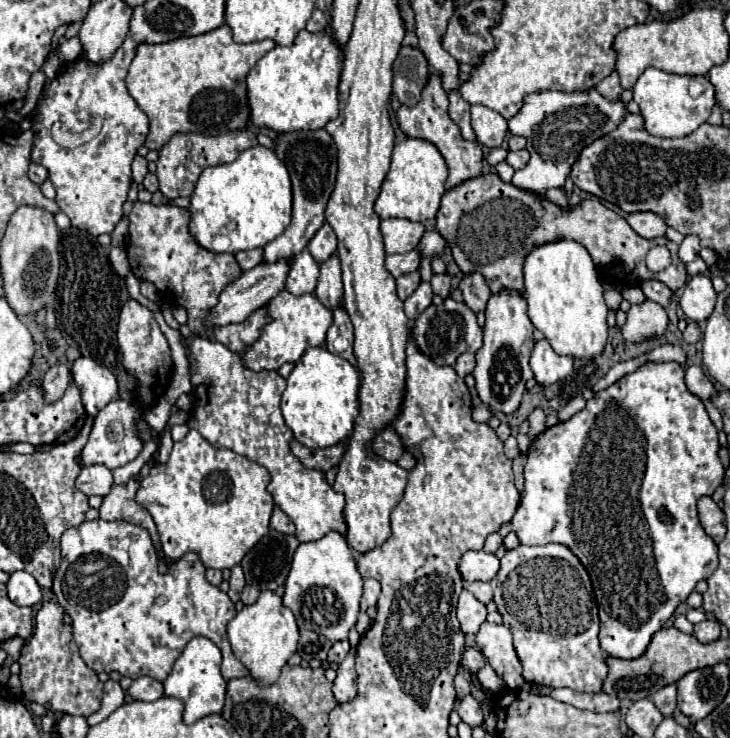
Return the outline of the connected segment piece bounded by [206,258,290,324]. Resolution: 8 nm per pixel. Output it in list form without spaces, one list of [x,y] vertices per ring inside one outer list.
[[[280,258],[276,262],[258,264],[256,268],[244,272],[238,280],[228,284],[228,288],[224,288],[224,292],[220,294],[220,300],[218,300],[216,308],[210,312],[206,324],[236,324],[236,322],[246,320],[256,308],[268,304],[272,300],[272,296],[276,296],[276,292],[284,290],[288,268],[290,268],[290,258]]]

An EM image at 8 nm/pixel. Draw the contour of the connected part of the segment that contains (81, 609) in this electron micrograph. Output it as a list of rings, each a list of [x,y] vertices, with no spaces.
[[[104,520],[82,522],[78,528],[68,528],[60,538],[60,548],[62,564],[54,576],[54,596],[58,604],[64,608],[64,612],[72,618],[74,640],[80,646],[80,656],[92,670],[118,670],[122,676],[130,676],[132,680],[140,676],[150,676],[162,682],[170,674],[172,664],[182,654],[186,642],[194,636],[206,636],[214,640],[222,650],[224,680],[248,676],[248,670],[242,662],[236,660],[226,638],[226,624],[236,616],[236,608],[228,594],[208,584],[204,576],[206,568],[200,564],[196,554],[186,554],[182,560],[170,566],[168,574],[162,576],[158,572],[156,550],[144,528]]]

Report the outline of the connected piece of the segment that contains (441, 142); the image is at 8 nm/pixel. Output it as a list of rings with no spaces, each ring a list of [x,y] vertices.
[[[430,74],[424,90],[422,90],[422,98],[418,104],[414,106],[400,106],[400,110],[396,112],[398,118],[398,126],[402,128],[402,132],[408,138],[422,138],[432,142],[438,152],[444,156],[446,164],[448,164],[448,180],[446,180],[446,190],[456,188],[458,184],[476,178],[482,174],[482,148],[478,144],[478,140],[464,140],[460,134],[460,128],[450,120],[448,116],[448,96],[442,88],[442,80],[434,74]]]

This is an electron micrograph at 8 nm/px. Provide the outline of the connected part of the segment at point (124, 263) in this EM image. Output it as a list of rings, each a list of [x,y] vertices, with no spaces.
[[[112,248],[110,250],[110,264],[116,270],[118,276],[126,276],[130,272],[128,260],[126,260],[126,250],[124,248]]]

